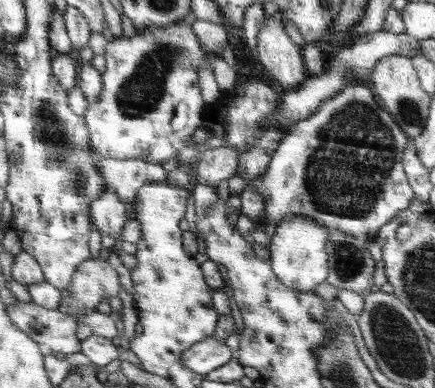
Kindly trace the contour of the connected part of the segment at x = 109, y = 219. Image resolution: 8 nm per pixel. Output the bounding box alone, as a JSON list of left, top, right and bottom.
[90,189,130,246]

